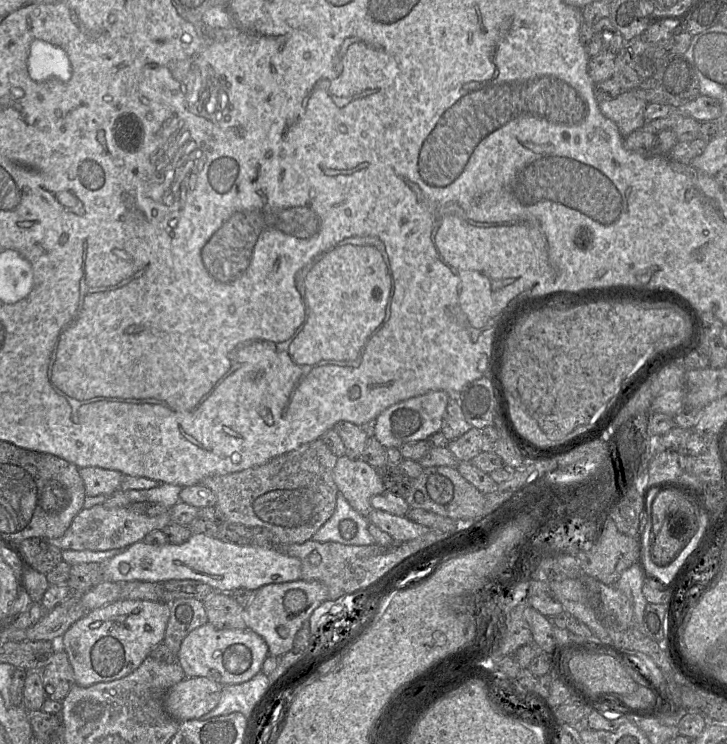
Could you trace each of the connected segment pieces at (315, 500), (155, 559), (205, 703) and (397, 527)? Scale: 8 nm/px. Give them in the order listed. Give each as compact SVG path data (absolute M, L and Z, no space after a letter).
M317 439L261 466L227 475L206 477L199 484L209 488L216 496L215 507L221 513L222 520L248 528L263 527L272 532L274 545L303 543L310 540L334 513L338 488L333 480L333 469L337 458L322 440Z
M192 534L180 545L152 546L139 541L102 563L106 580L113 582L163 583L189 579L205 583L222 593L231 593L238 588L256 591L267 584L301 579L301 561L283 553L277 546L240 545L204 534Z
M186 677L164 699L167 713L178 721L200 719L220 702L223 685L206 677Z
M373 509L368 521L387 533L394 541L416 539L429 531L429 528L409 520L406 516L396 516L388 512Z

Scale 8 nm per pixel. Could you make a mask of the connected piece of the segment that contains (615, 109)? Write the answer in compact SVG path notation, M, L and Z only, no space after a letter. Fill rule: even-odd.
M623 91L610 101L598 103L601 113L613 121L623 138L645 124L644 111L647 102L635 91Z

